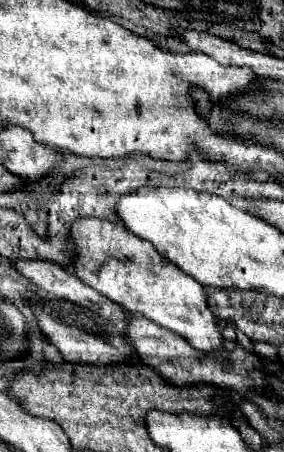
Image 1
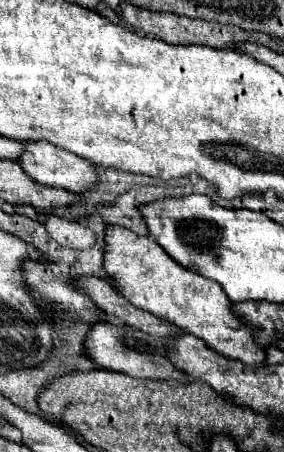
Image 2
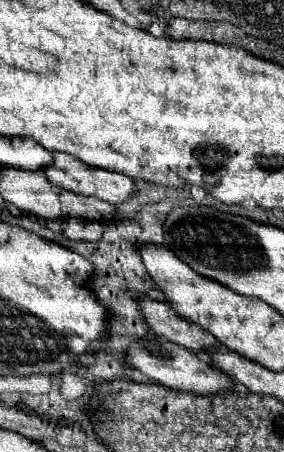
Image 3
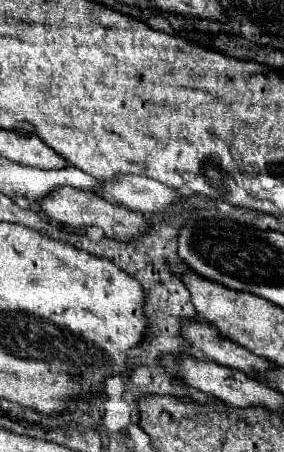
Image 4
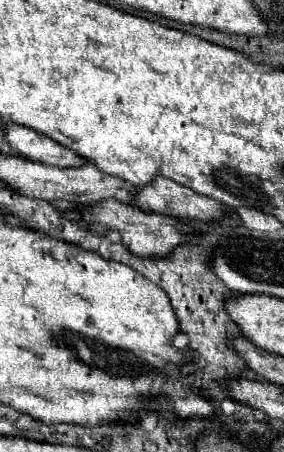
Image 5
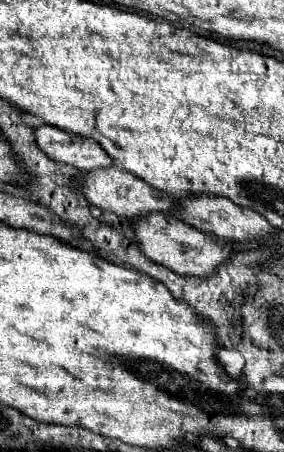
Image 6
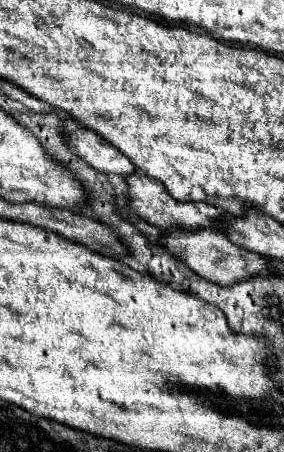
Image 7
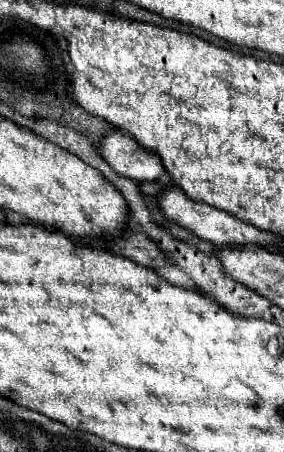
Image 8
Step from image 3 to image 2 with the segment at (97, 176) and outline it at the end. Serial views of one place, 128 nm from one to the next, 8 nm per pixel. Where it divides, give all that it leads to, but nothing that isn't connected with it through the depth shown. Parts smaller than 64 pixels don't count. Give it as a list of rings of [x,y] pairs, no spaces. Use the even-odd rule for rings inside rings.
[[[28,140],[28,142],[22,142],[22,144],[24,144],[24,156],[20,156],[20,160],[16,160],[16,162],[38,184],[64,188],[64,190],[70,190],[70,192],[82,192],[82,190],[94,188],[96,174],[94,174],[94,166],[88,160],[74,156],[72,152],[66,152],[62,148],[56,148],[48,142],[30,142]]]

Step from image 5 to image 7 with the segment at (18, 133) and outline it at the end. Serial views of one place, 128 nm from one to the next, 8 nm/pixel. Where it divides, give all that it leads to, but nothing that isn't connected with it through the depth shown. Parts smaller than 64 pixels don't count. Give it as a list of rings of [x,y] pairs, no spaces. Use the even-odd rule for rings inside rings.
[[[78,130],[74,134],[68,134],[66,144],[78,158],[82,158],[88,166],[96,168],[98,172],[120,176],[136,172],[136,168],[132,168],[134,164],[124,154],[120,154],[114,146],[110,146],[102,136],[98,136],[92,130]]]

